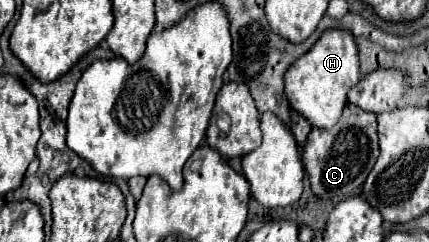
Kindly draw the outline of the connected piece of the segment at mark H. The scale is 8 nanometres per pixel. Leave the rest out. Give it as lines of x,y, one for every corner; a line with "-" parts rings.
326,30
318,42
302,54
286,70
286,96
292,110
298,110
312,126
332,128
342,108
346,106
348,90
358,84
360,66
358,66
358,46
350,30

